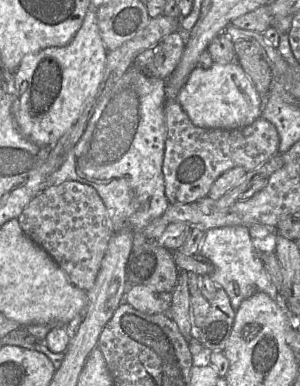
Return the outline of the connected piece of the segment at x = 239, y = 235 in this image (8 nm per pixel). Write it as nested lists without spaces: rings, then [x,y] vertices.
[[[228,226],[207,230],[198,254],[209,259],[214,265],[214,271],[208,276],[216,283],[218,289],[223,288],[226,291],[235,311],[243,300],[259,292],[268,294],[284,309],[282,298],[263,267],[247,227]]]

